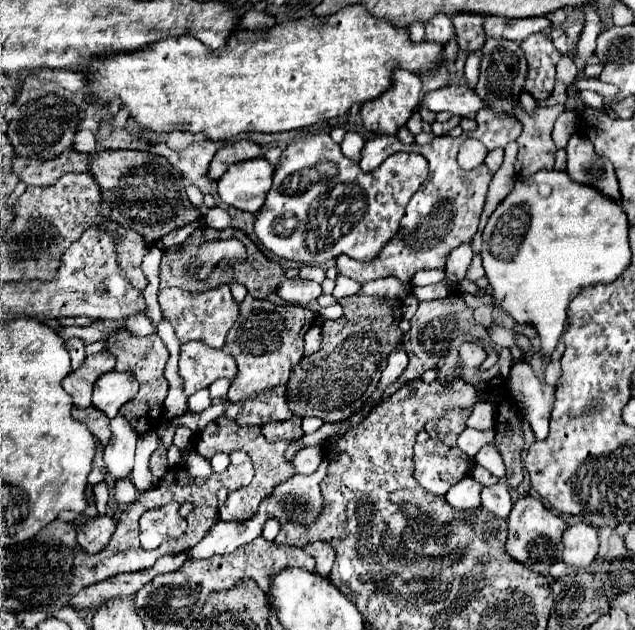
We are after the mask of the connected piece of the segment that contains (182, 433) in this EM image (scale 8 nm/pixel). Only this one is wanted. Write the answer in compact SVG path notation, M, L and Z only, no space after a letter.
M176 426L174 446L178 446L180 450L184 450L184 448L192 442L192 436L194 436L194 432L192 432L188 426Z

